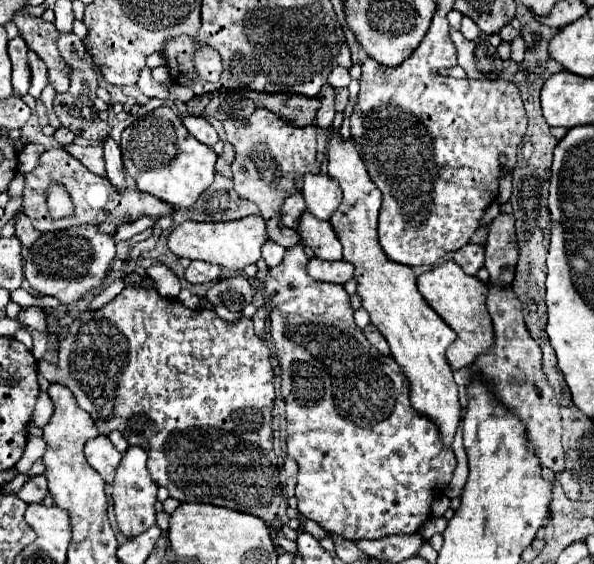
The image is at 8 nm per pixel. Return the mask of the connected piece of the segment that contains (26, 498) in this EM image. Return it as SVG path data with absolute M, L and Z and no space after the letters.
M36 475L32 479L28 479L24 483L24 487L16 493L24 503L42 503L42 499L46 497L48 487L46 487L46 477L44 475Z

